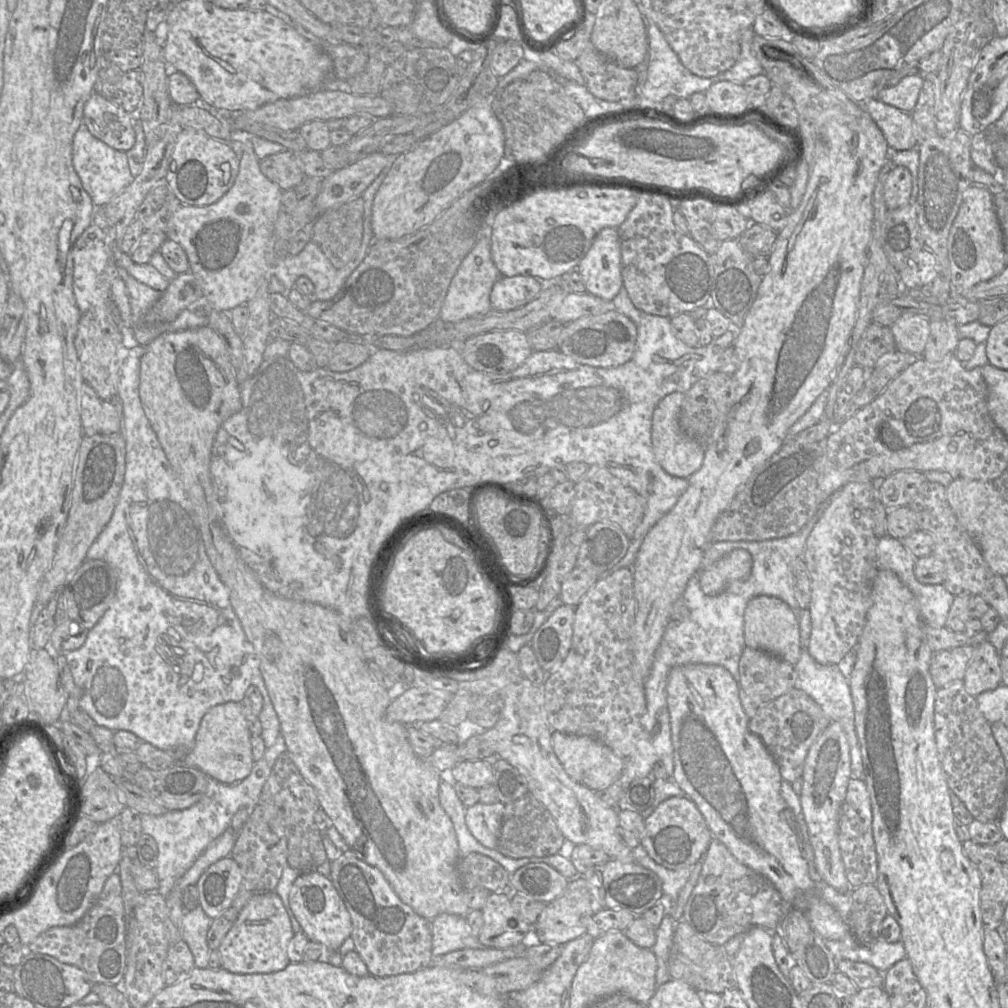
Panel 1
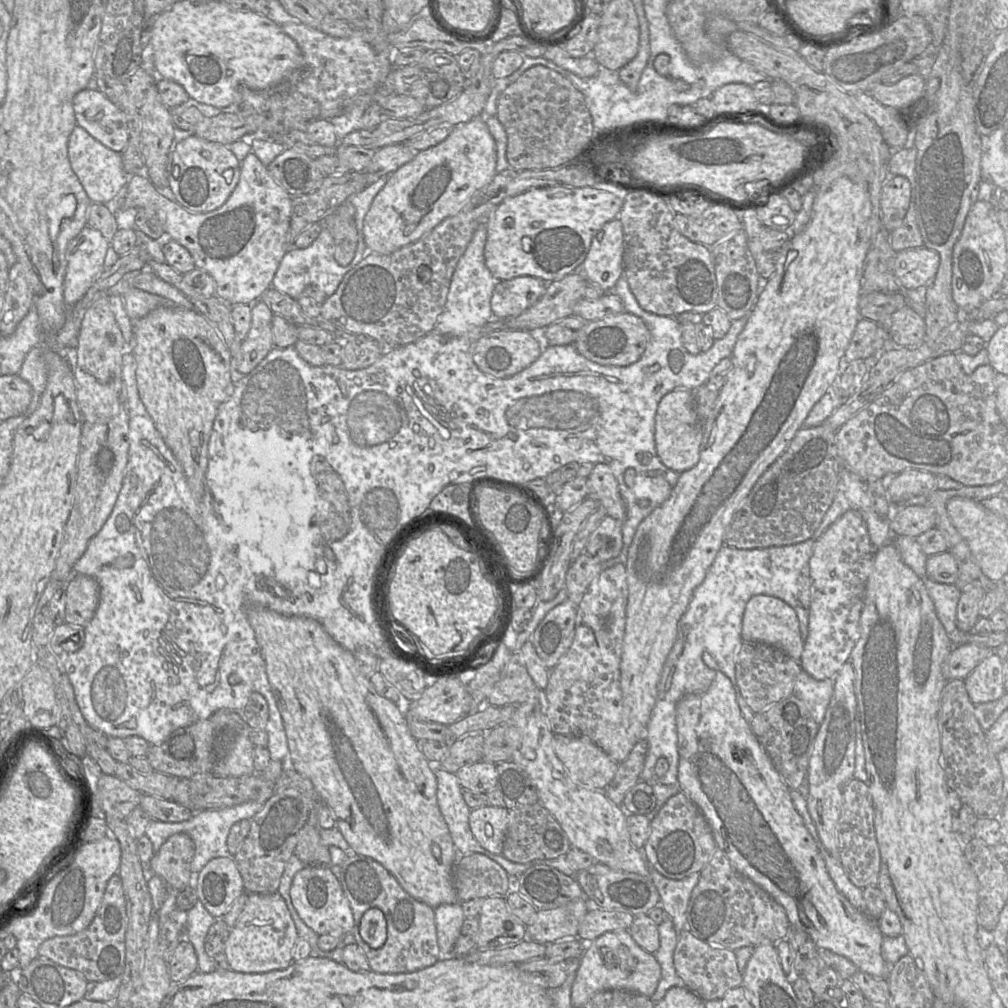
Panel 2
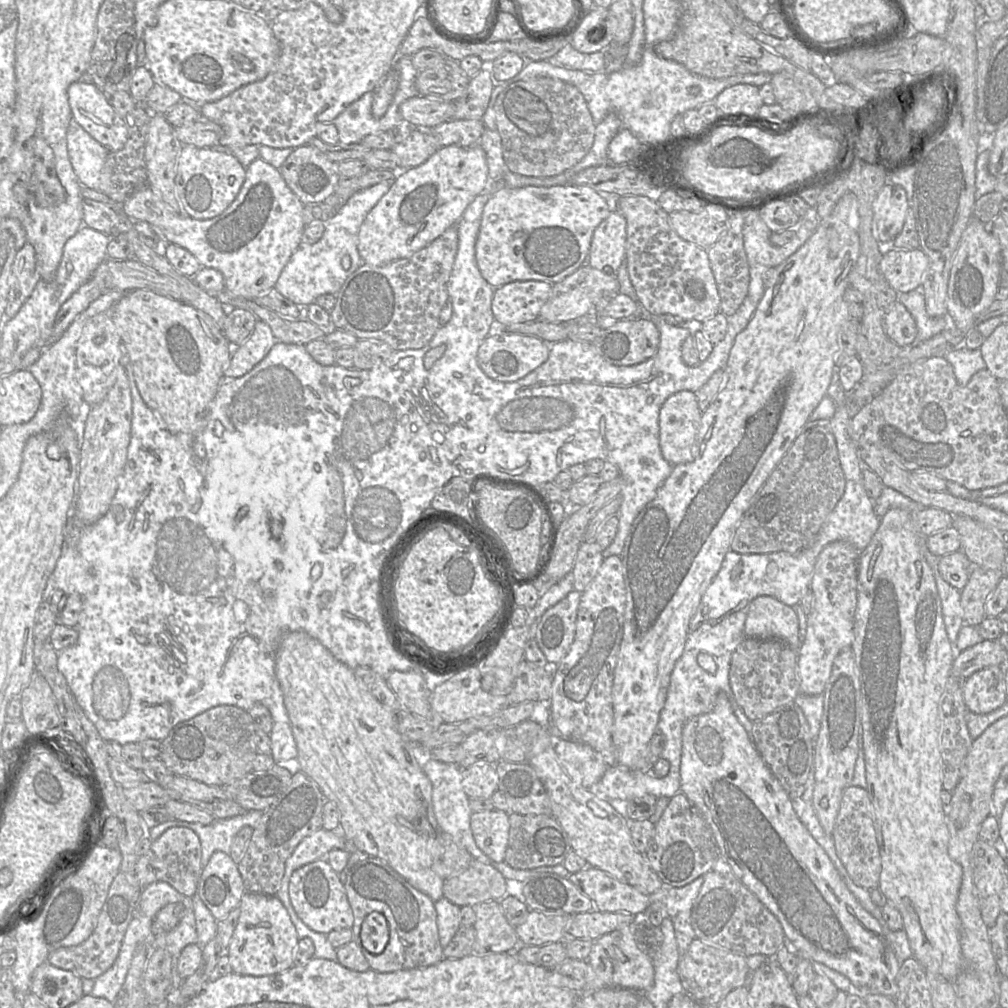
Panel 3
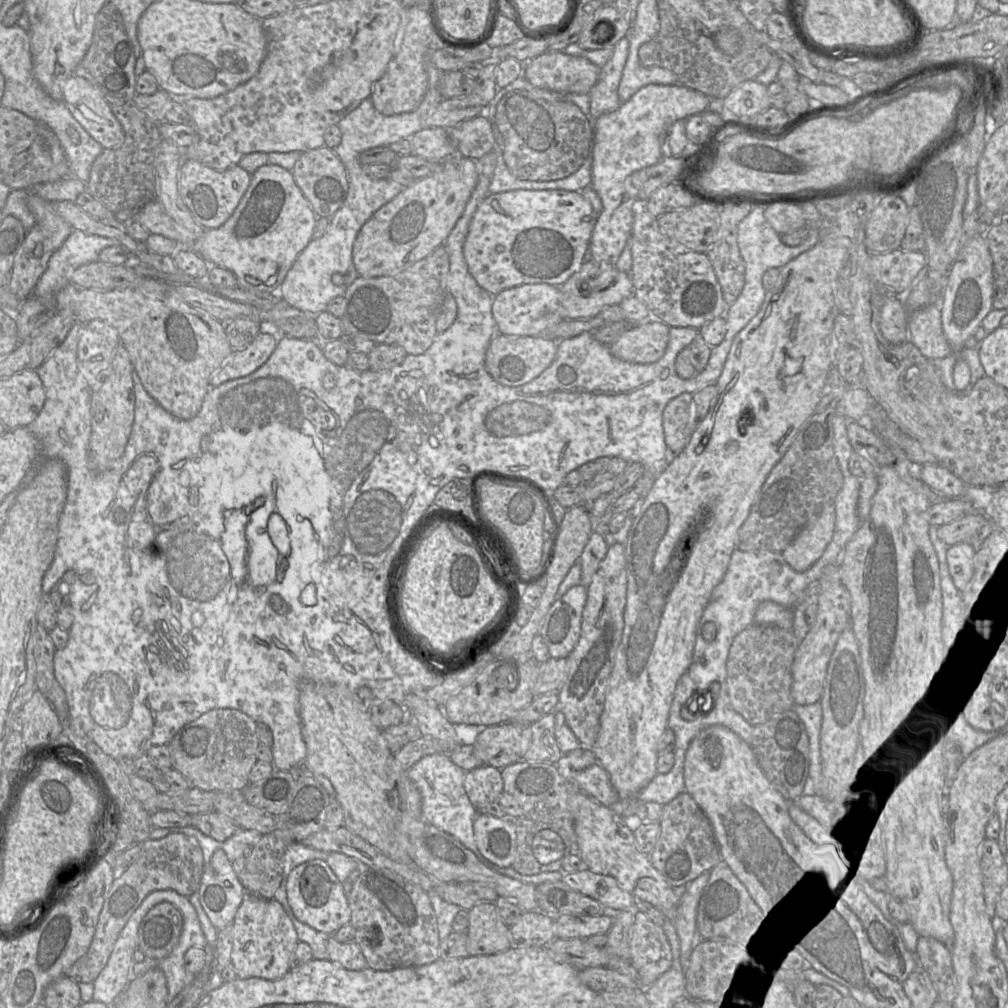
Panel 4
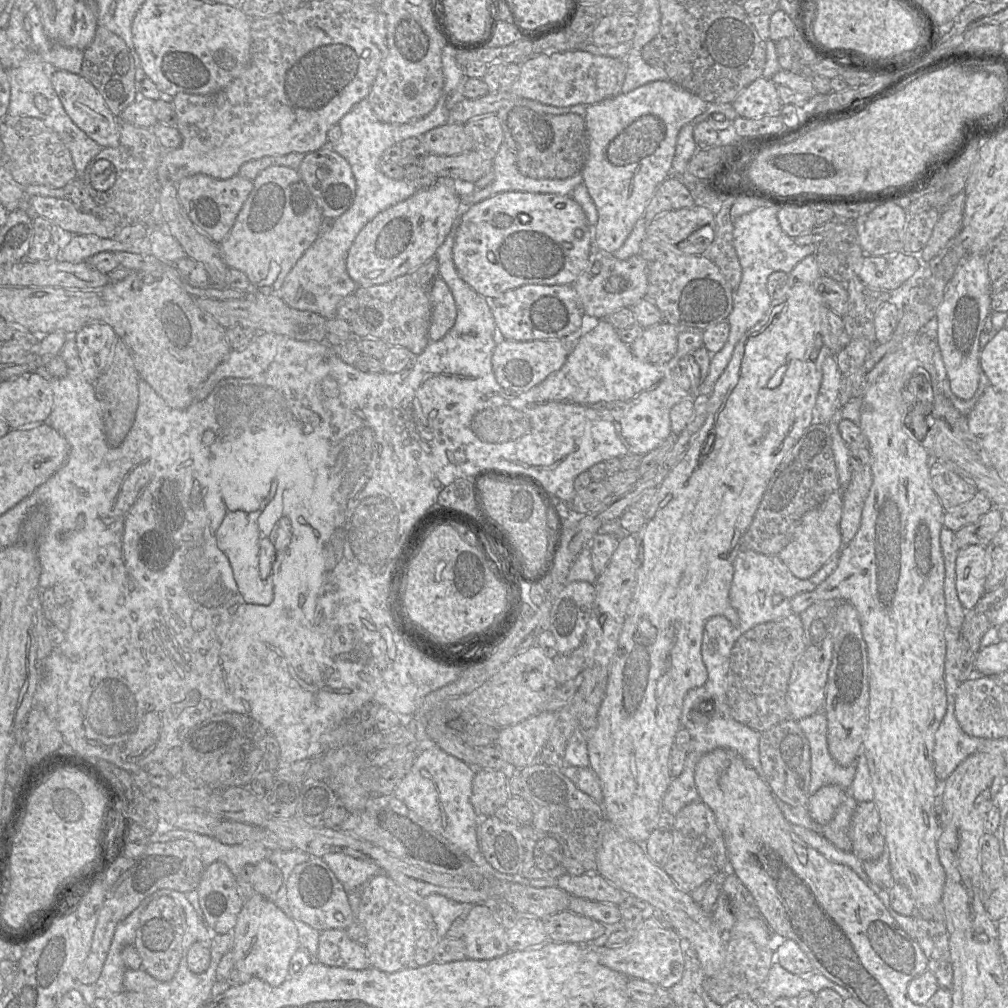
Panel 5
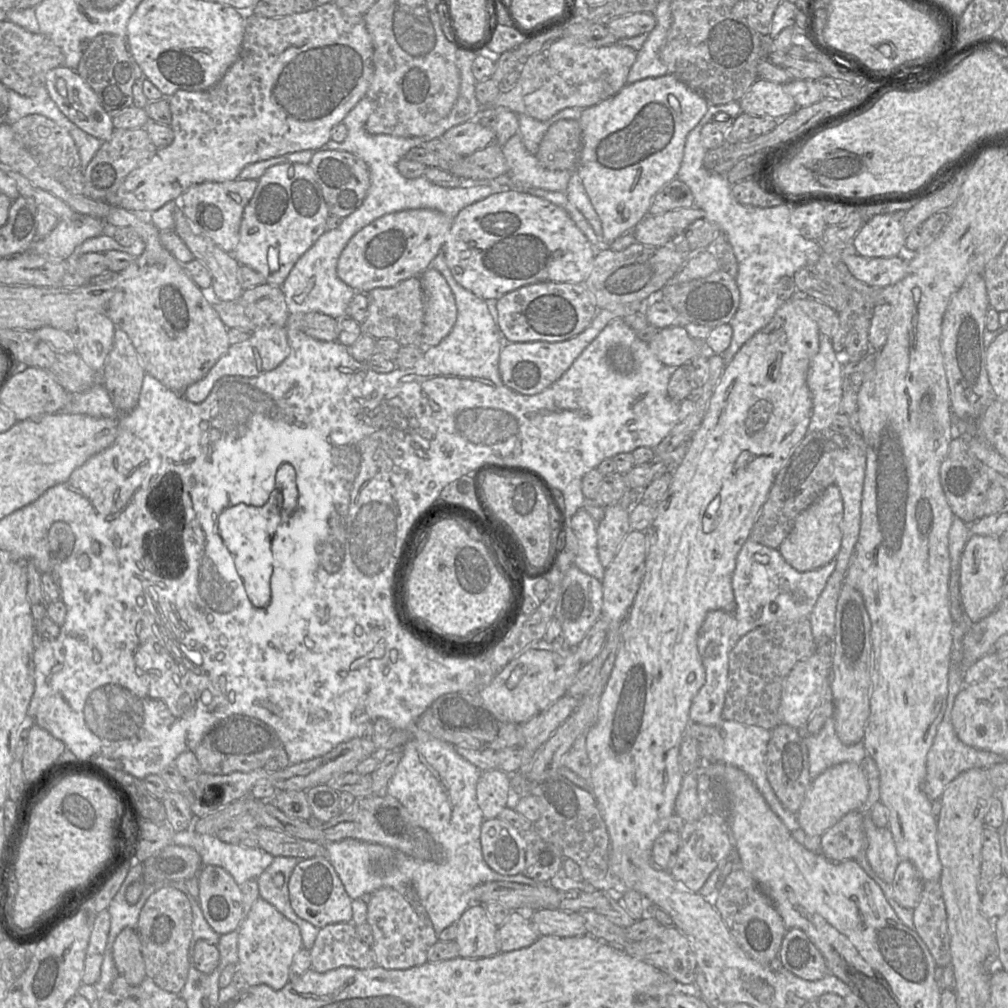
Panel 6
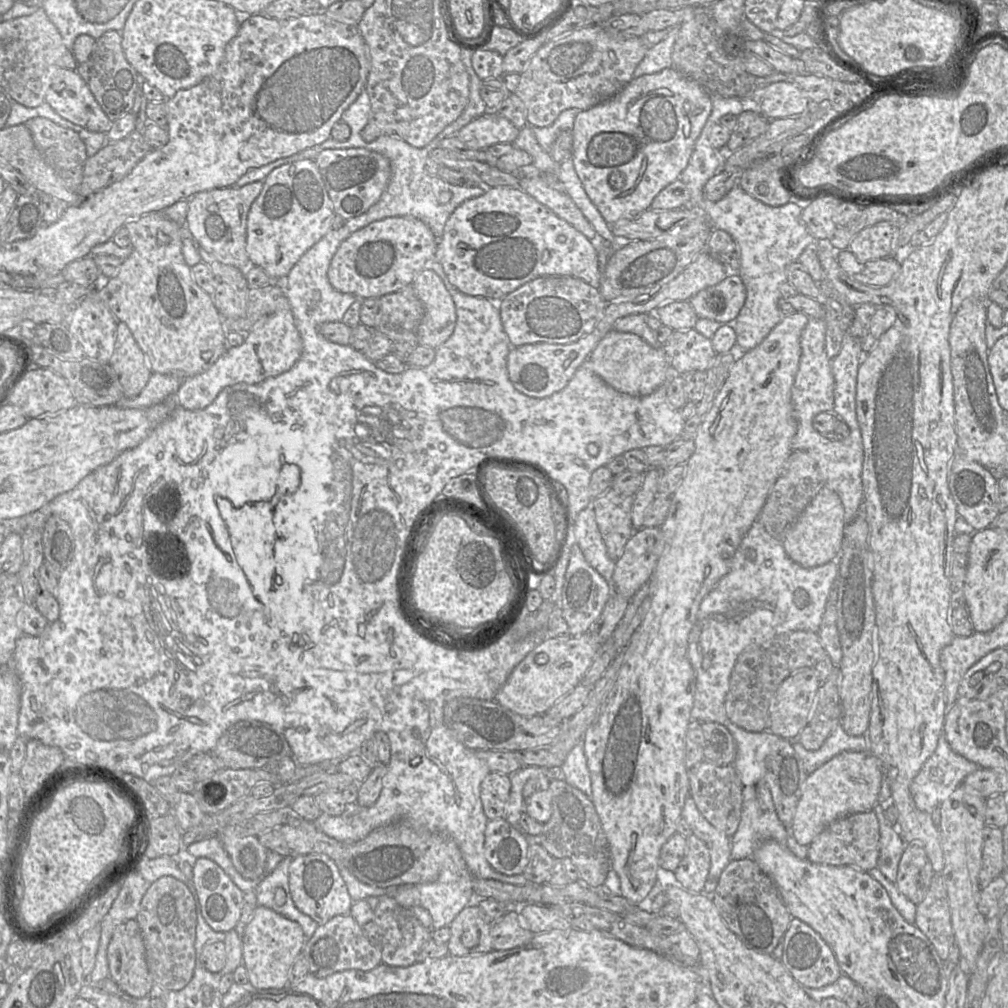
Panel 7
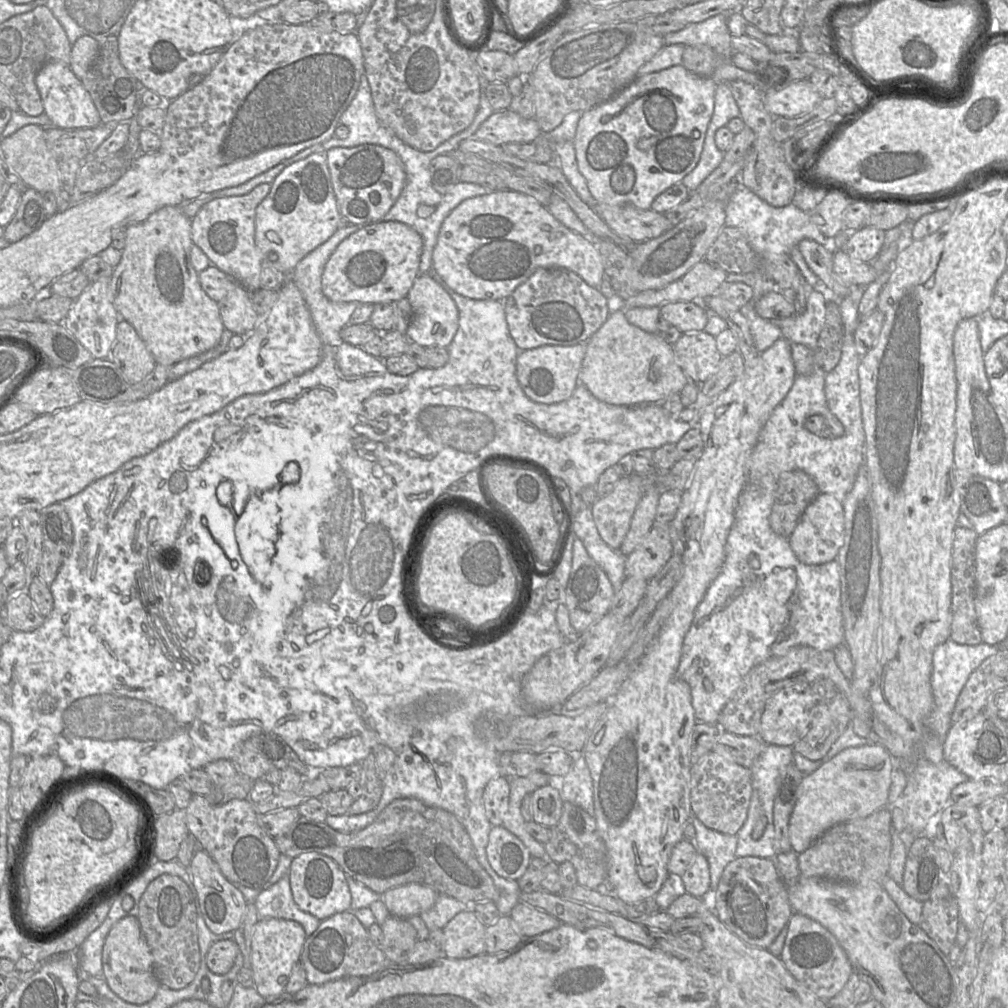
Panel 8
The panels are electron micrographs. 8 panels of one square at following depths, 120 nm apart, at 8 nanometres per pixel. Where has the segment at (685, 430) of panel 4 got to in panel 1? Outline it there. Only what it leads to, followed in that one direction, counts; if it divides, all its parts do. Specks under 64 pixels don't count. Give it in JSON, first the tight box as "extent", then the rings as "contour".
{"extent":[651,392,704,479],"contour":[[[673,392],[660,400],[653,412],[651,440],[655,459],[663,470],[671,476],[688,479],[703,463],[704,446],[689,437],[679,424],[684,395],[681,392]]]}

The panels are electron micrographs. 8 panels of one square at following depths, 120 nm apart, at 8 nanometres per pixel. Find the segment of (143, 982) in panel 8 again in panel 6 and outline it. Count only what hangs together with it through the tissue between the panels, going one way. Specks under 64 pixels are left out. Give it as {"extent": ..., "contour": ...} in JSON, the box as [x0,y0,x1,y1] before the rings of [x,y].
{"extent":[112,927,146,986],"contour":[[[126,927],[118,934],[112,954],[119,975],[132,986],[140,985],[146,972],[140,939],[135,929]]]}

